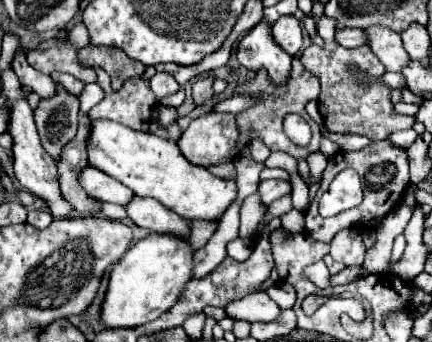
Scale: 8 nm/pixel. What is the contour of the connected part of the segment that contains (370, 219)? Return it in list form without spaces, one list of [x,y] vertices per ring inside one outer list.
[[[386,140],[372,142],[368,148],[358,150],[358,152],[338,154],[338,160],[334,158],[330,162],[340,168],[345,168],[345,166],[354,168],[360,174],[360,180],[364,182],[362,184],[364,200],[362,200],[360,206],[356,206],[352,210],[346,210],[346,212],[340,212],[338,216],[332,216],[332,218],[322,218],[314,208],[310,208],[306,212],[306,234],[312,236],[314,240],[320,240],[320,242],[330,242],[334,238],[334,234],[344,230],[344,228],[366,228],[366,230],[374,228],[378,224],[376,220],[382,220],[390,210],[394,210],[402,202],[402,196],[410,186],[406,150],[402,150],[398,146],[392,146]]]

